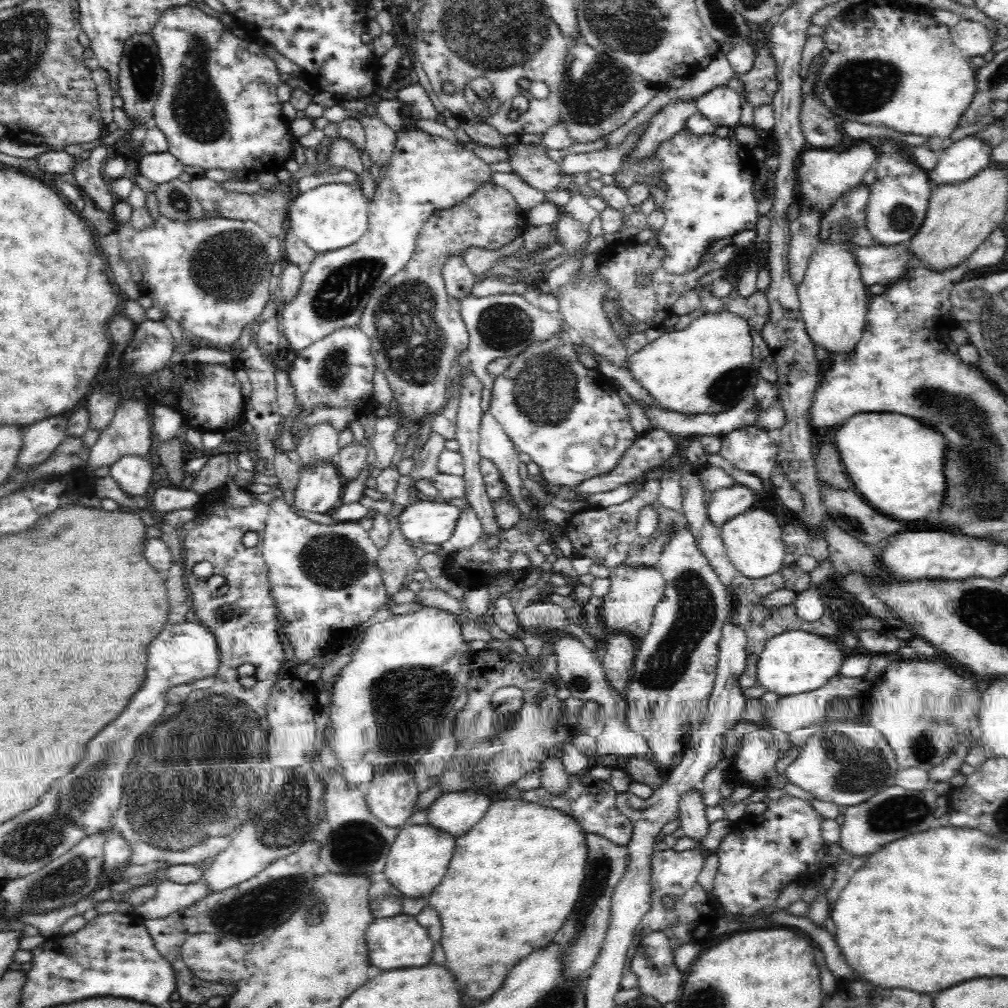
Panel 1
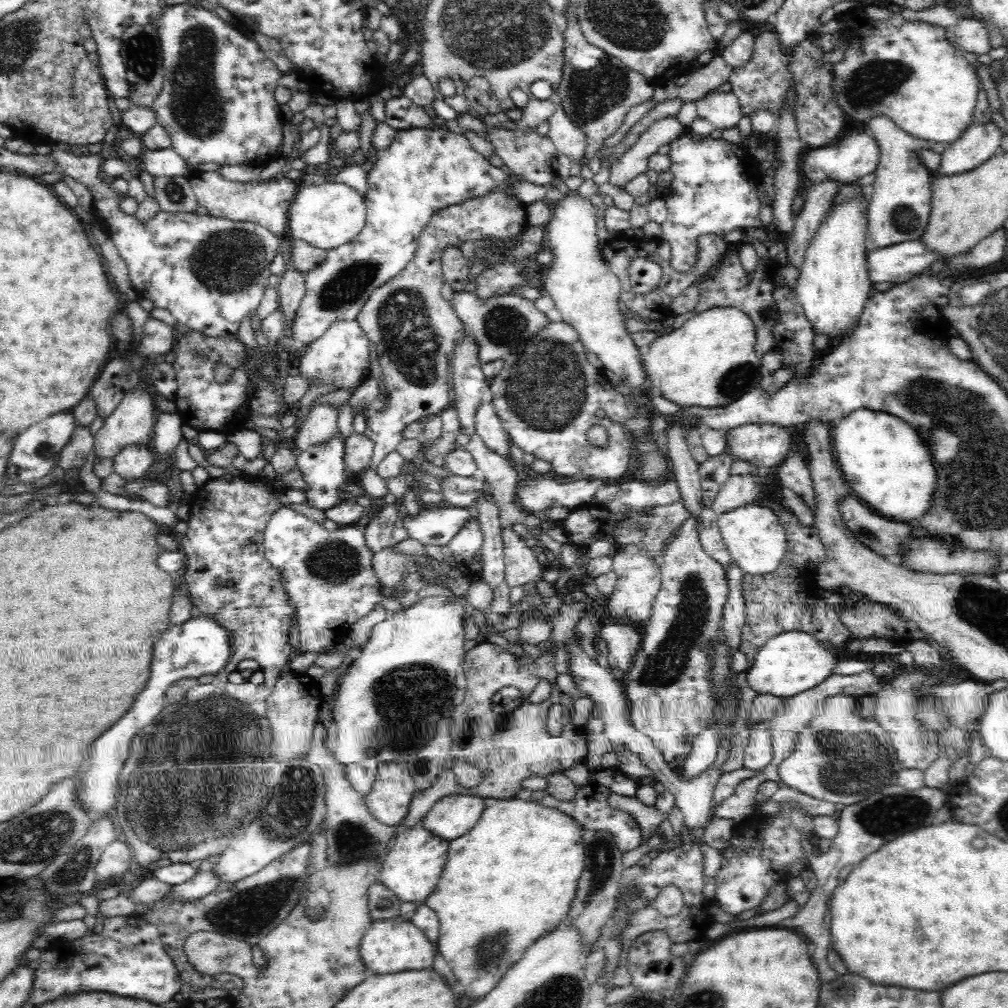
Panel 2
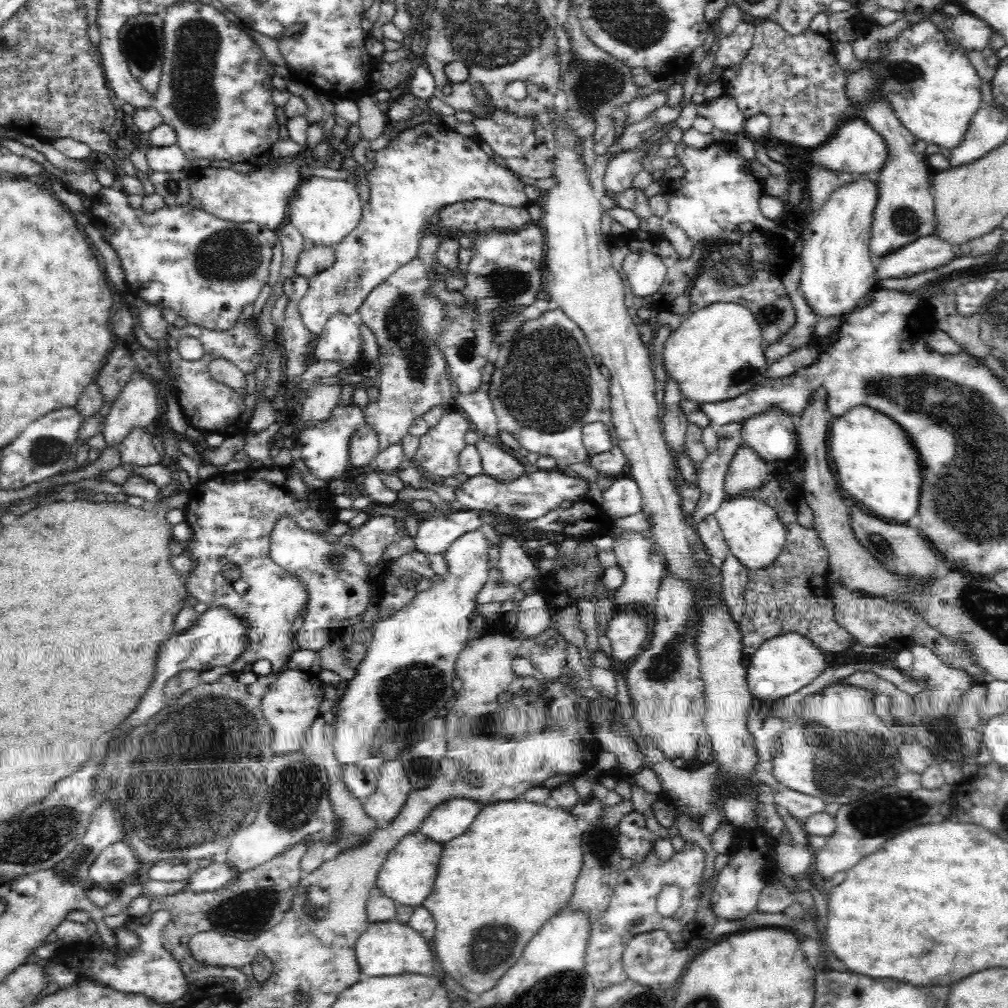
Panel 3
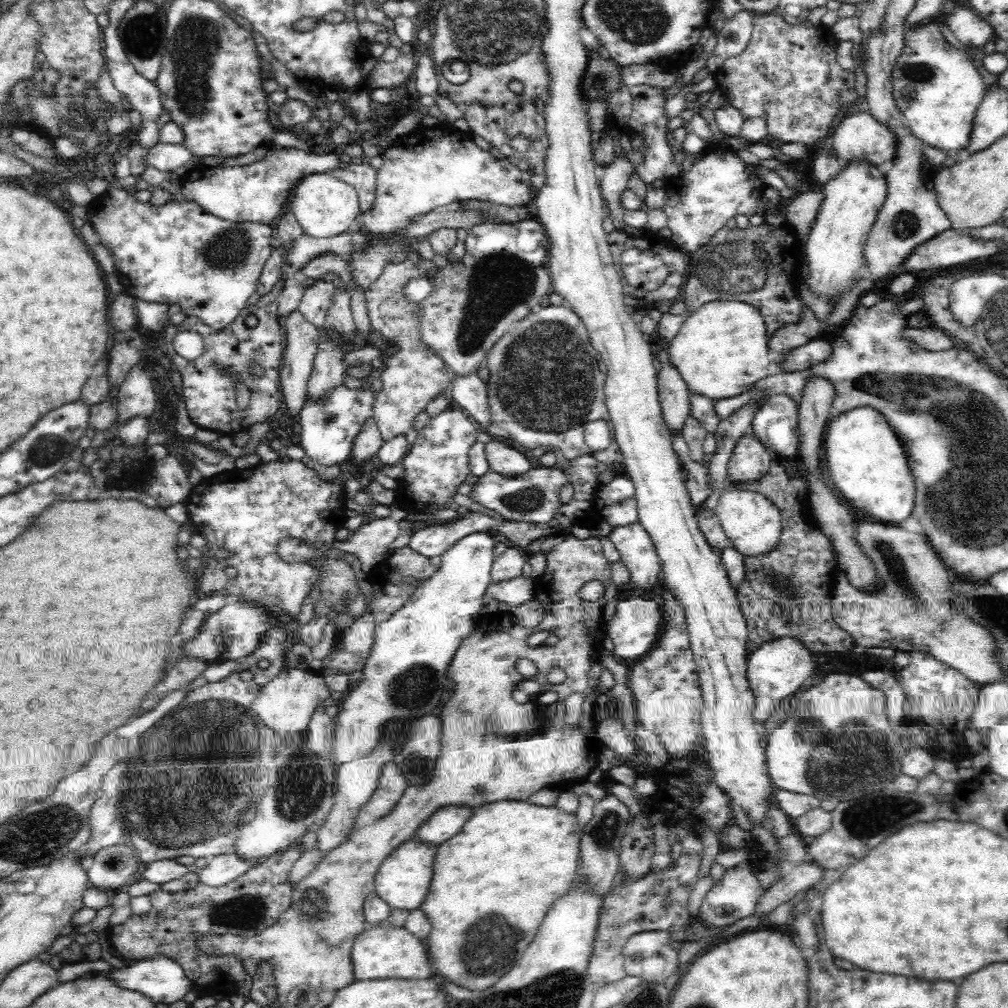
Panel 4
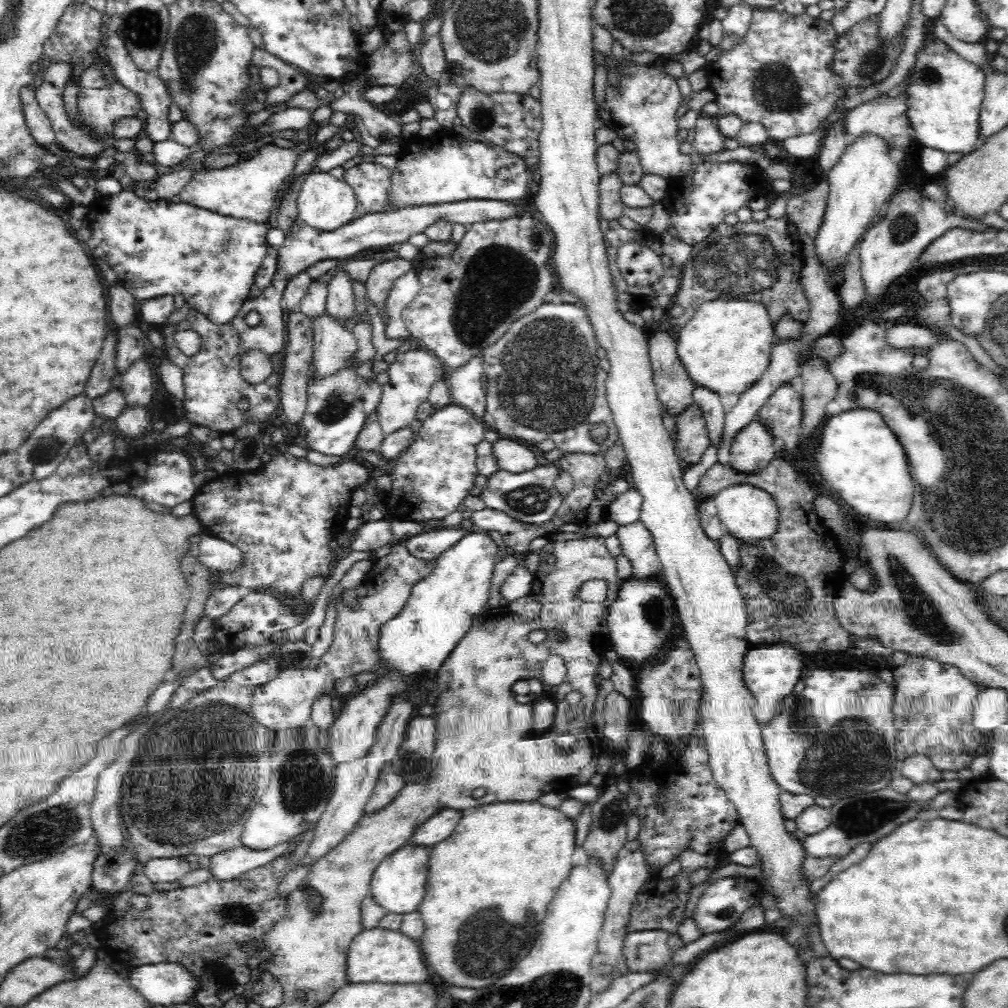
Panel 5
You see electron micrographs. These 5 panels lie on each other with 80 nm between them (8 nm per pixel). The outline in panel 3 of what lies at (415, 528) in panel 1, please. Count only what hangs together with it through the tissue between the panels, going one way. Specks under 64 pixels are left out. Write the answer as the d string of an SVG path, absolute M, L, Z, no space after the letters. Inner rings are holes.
M448 511L419 522L415 536L416 550L426 554L441 554L459 536L480 529L483 524L476 511Z

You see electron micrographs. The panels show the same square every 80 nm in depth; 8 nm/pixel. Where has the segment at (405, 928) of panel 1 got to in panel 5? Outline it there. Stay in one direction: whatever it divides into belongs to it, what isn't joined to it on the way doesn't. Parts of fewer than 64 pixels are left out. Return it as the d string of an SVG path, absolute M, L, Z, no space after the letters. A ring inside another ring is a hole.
M380 926L362 929L348 952L346 964L348 982L390 982L390 984L410 984L410 982L426 982L428 978L427 964L419 943L404 935L400 930L391 931Z

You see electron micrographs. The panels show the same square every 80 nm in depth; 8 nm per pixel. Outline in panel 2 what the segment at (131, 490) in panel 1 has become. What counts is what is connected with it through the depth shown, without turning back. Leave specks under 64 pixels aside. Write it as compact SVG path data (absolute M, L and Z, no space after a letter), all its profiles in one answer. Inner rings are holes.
M130 444L122 448L114 457L113 472L126 482L136 482L136 480L147 480L146 472L149 472L152 462L154 462L155 451L149 446L138 446Z

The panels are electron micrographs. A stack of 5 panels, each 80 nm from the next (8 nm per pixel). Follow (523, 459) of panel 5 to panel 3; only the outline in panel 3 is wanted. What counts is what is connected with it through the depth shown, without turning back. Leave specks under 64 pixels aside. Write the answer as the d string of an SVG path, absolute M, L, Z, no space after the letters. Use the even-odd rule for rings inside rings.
M482 437L475 443L483 466L483 473L502 484L514 482L525 474L524 465L504 445Z

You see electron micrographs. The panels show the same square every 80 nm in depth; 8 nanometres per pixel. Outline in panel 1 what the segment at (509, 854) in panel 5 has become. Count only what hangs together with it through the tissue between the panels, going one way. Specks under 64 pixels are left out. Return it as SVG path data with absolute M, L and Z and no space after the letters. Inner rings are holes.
M507 799L491 803L486 814L455 840L446 874L428 897L429 906L442 918L445 962L456 976L461 992L482 1002L488 1000L524 956L554 941L580 896L588 865L585 834L576 819L560 810Z

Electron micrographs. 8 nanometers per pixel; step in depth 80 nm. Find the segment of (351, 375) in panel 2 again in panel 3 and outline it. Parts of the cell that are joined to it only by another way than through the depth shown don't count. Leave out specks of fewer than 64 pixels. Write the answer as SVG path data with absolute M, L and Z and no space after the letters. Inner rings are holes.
M339 313L327 321L324 331L316 337L311 360L314 363L341 360L342 370L346 370L350 367L364 367L365 363L356 359L362 352L364 349L359 324L352 317Z

